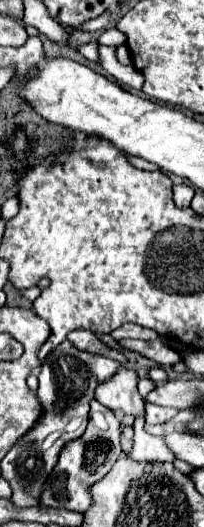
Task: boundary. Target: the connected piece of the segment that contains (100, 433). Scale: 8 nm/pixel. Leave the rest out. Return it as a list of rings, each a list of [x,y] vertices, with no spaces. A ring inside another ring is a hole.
[[[96,399],[90,403],[90,419],[86,431],[74,439],[64,443],[60,449],[58,461],[48,475],[46,483],[42,485],[42,495],[40,495],[40,505],[44,507],[56,507],[56,509],[76,509],[76,511],[86,511],[90,507],[90,497],[86,493],[86,487],[92,485],[94,481],[102,479],[112,465],[118,461],[122,449],[120,449],[120,419],[100,405]]]

